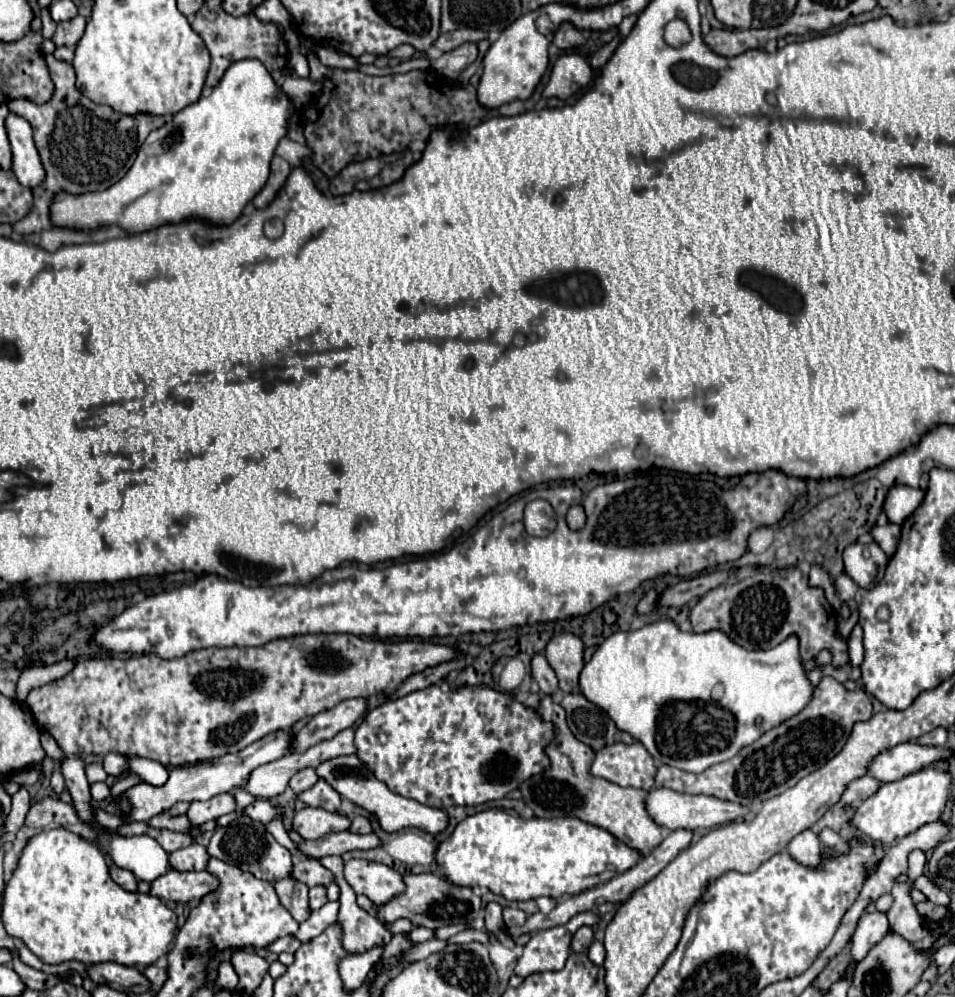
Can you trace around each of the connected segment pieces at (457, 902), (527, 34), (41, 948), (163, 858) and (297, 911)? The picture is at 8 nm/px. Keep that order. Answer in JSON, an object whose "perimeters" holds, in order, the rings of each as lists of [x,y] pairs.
{"perimeters":[[[[428,872],[428,874],[406,874],[404,876],[406,890],[392,898],[388,904],[380,906],[380,920],[382,922],[394,922],[398,918],[408,918],[416,926],[426,928],[442,928],[448,924],[462,924],[480,914],[480,896],[474,894],[472,888],[460,888],[454,884],[448,884],[440,874]]],[[[544,6],[520,16],[514,24],[510,24],[500,38],[488,48],[484,56],[484,74],[478,84],[478,100],[488,108],[500,108],[512,100],[526,100],[538,86],[540,78],[548,68],[548,44],[550,36],[542,36],[534,22],[540,14],[544,13]]],[[[46,828],[38,834],[34,834],[28,844],[24,846],[22,850],[22,856],[20,856],[20,862],[18,862],[18,868],[14,870],[14,876],[10,882],[6,882],[6,890],[4,890],[4,898],[2,898],[2,922],[6,926],[6,932],[12,936],[12,938],[20,938],[44,964],[62,964],[62,962],[70,962],[70,960],[78,960],[78,962],[84,962],[84,964],[100,964],[100,962],[116,962],[116,964],[122,964],[122,966],[150,966],[154,964],[158,958],[166,956],[168,950],[170,950],[170,944],[174,942],[174,936],[176,936],[176,914],[166,908],[162,904],[160,898],[156,896],[150,896],[150,894],[140,894],[140,892],[128,892],[124,888],[120,888],[112,878],[110,878],[110,870],[108,870],[108,864],[104,860],[104,856],[100,854],[100,850],[86,842],[84,838],[72,834],[70,830],[66,828]]],[[[108,836],[112,862],[120,868],[130,870],[138,880],[152,882],[156,876],[168,872],[168,854],[166,850],[150,836]]],[[[296,878],[288,880],[276,880],[274,888],[280,896],[280,902],[284,908],[292,914],[296,922],[304,922],[310,916],[310,906],[308,906],[308,886]]]]}

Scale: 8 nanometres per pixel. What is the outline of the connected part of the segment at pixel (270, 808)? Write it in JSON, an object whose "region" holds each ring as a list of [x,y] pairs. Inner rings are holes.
{"region":[[[256,800],[244,812],[246,812],[246,816],[250,816],[252,820],[258,820],[262,824],[270,824],[272,820],[282,818],[282,808],[278,804],[274,804],[272,800]]]}

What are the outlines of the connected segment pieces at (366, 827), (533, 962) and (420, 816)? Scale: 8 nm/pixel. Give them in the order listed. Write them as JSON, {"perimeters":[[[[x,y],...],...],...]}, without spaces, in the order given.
{"perimeters":[[[[354,816],[350,832],[360,832],[360,834],[368,834],[368,832],[372,832],[372,824],[370,824],[370,820],[368,820],[368,818],[364,818],[364,816]]],[[[580,912],[568,924],[538,930],[532,934],[524,952],[516,964],[516,974],[526,978],[536,972],[562,970],[570,954],[570,940],[580,926],[594,926],[598,922],[596,912]]],[[[354,754],[352,756],[336,756],[332,760],[322,762],[316,768],[316,774],[320,778],[324,776],[324,780],[328,780],[328,784],[332,784],[332,788],[336,788],[336,792],[340,792],[340,796],[344,796],[350,802],[372,812],[386,832],[398,832],[402,828],[414,826],[424,832],[436,834],[440,830],[444,830],[448,824],[448,816],[442,810],[428,808],[416,800],[410,800],[410,798],[404,798],[404,796],[392,792],[384,782],[376,780],[376,776],[372,776],[372,772],[368,772],[368,768],[364,768],[364,764],[360,764],[360,758]]]]}

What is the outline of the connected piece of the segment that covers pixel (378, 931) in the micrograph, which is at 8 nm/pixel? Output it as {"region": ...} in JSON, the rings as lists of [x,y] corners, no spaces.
{"region":[[[324,856],[320,862],[334,872],[336,884],[340,886],[340,916],[342,924],[342,944],[352,954],[362,954],[372,946],[384,946],[392,938],[392,932],[386,930],[376,918],[372,918],[366,910],[356,904],[356,894],[350,884],[344,880],[342,856]]]}

